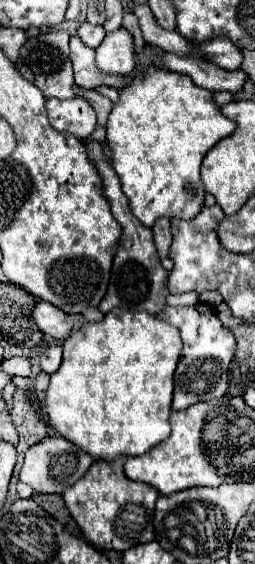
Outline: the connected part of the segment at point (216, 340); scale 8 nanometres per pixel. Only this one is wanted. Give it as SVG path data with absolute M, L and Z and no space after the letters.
M194 304L188 308L174 308L166 306L158 318L176 324L180 330L184 348L182 358L178 362L176 374L174 374L174 410L186 410L188 406L204 400L222 398L228 394L228 366L236 352L236 338L234 334L218 320L216 310L208 304Z

